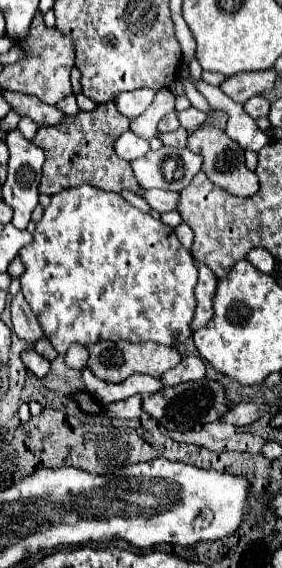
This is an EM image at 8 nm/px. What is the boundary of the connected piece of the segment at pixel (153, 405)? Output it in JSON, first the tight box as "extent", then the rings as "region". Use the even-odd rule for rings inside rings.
{"extent":[143,381,229,431],"region":[[[191,381],[191,383],[181,383],[177,387],[165,387],[159,393],[143,397],[143,409],[167,431],[191,431],[199,425],[217,421],[223,417],[223,411],[229,409],[227,405],[227,395],[225,387],[219,381]]]}

